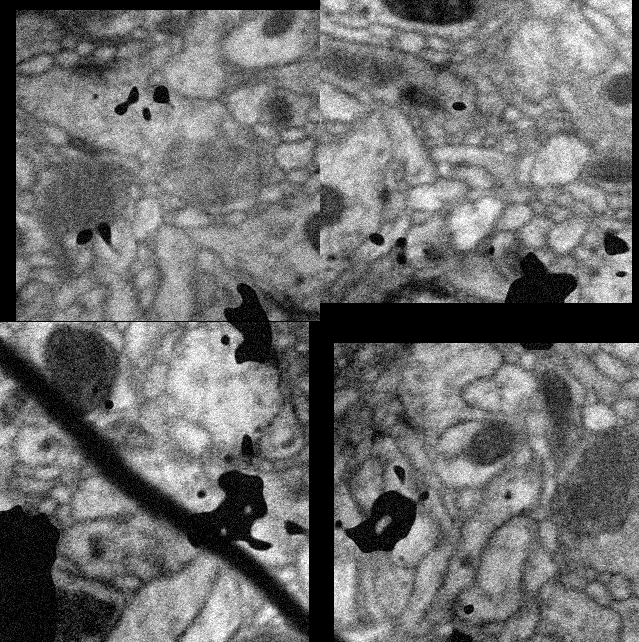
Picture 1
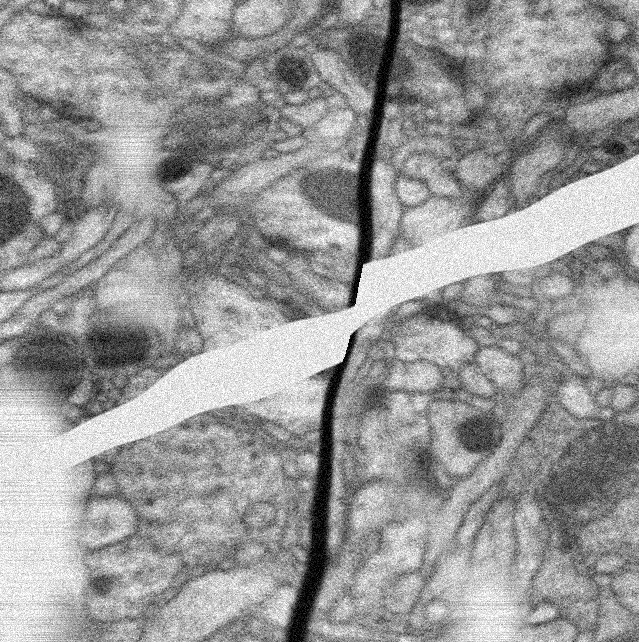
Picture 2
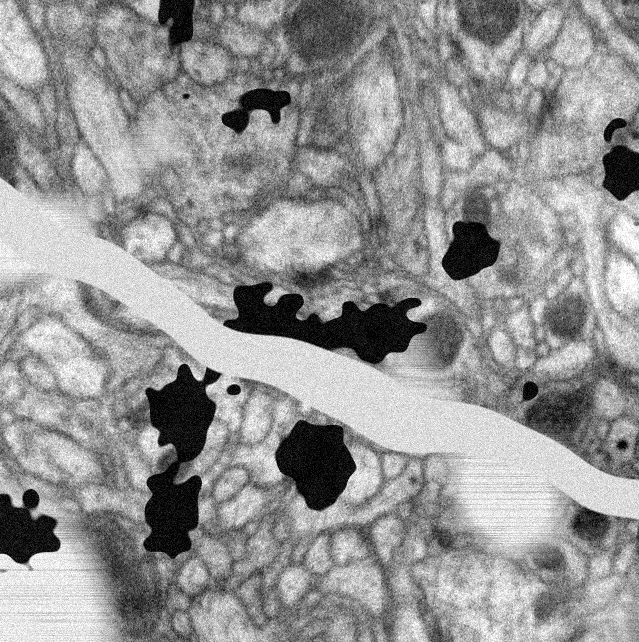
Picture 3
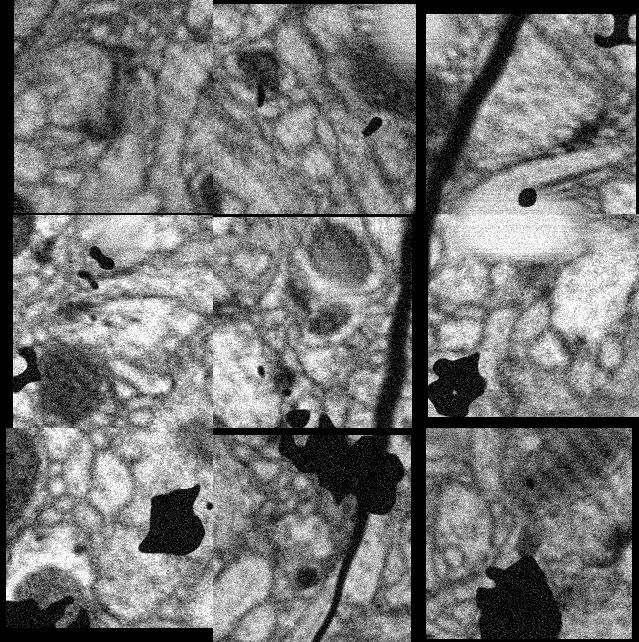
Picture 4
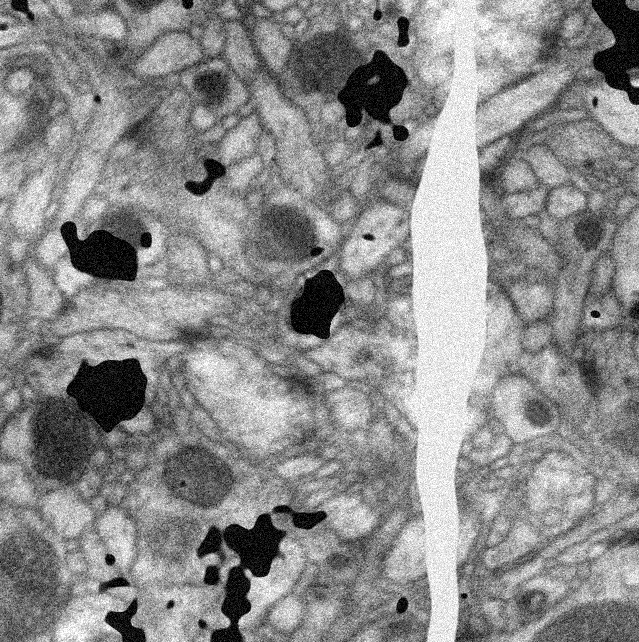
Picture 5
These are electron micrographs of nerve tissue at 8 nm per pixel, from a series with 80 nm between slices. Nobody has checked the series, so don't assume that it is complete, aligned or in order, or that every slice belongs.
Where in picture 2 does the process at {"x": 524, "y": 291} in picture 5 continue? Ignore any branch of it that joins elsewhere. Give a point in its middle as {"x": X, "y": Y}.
{"x": 504, "y": 371}

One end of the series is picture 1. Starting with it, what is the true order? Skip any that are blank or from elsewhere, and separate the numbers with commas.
1, 2, 3, 4, 5

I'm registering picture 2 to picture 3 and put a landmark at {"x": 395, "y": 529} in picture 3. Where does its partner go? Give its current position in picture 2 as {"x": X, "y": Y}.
{"x": 471, "y": 168}

